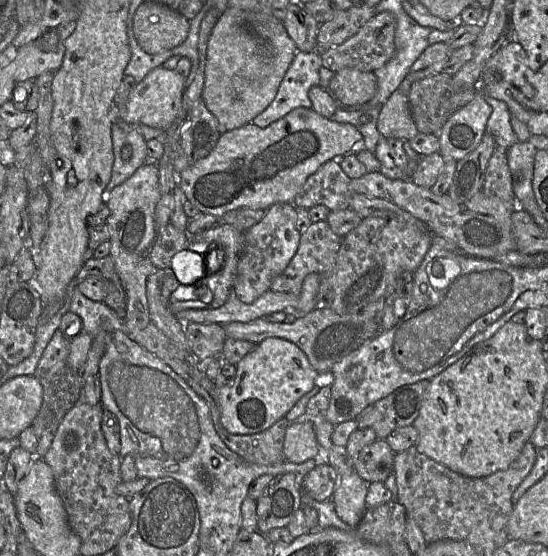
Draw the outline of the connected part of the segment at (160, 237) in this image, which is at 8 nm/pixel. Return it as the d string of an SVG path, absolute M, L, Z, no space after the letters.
M171 223L158 227L156 238L148 251L153 266L170 270L173 257L189 247L189 237L186 230L177 229Z

